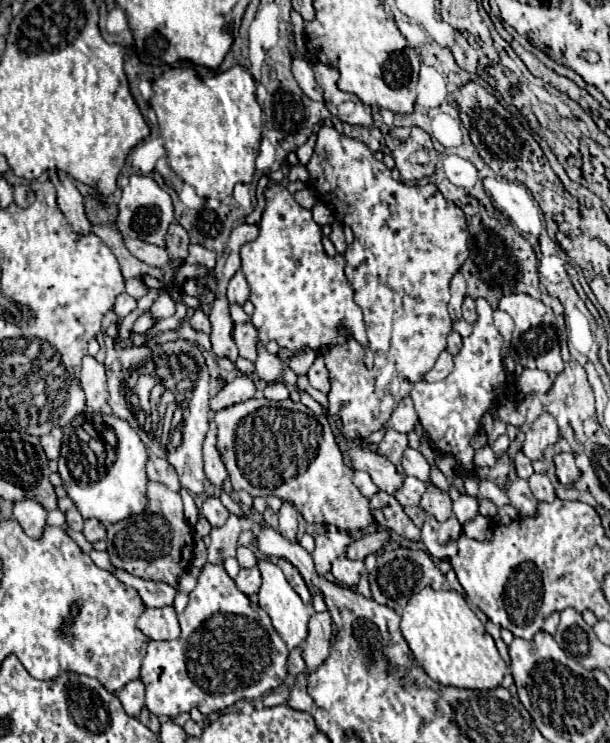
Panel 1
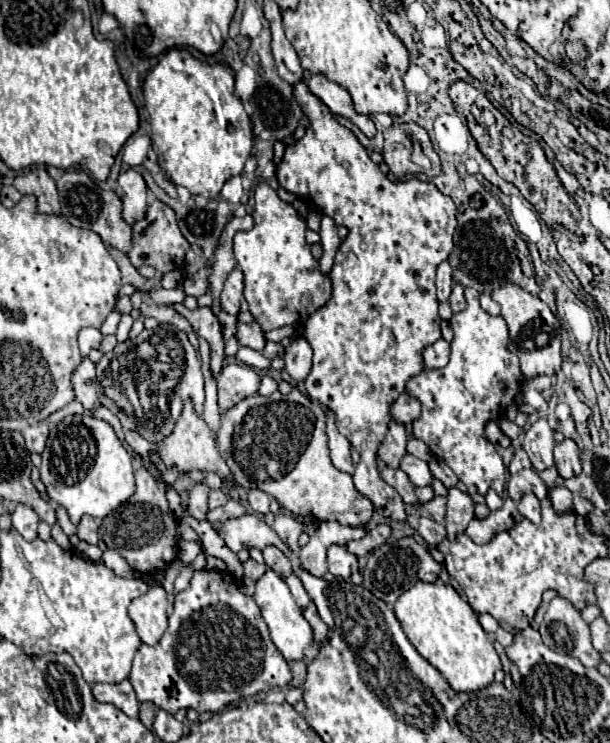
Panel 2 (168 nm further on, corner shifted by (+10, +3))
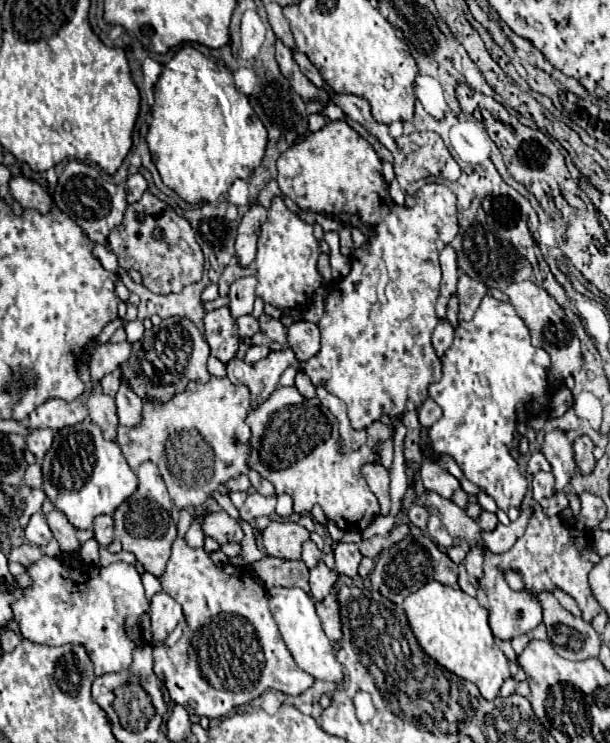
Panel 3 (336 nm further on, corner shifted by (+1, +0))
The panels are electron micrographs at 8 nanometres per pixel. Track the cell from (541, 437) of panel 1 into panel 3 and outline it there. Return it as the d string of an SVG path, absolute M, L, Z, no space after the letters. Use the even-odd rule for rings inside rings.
M551 431L545 435L541 453L547 457L547 461L553 467L553 475L555 475L555 489L561 491L563 487L569 485L571 477L577 471L575 459L573 459L573 447L567 441L563 431Z

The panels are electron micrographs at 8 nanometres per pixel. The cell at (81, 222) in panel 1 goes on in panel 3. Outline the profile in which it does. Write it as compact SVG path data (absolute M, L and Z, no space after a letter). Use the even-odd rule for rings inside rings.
M11 177L9 191L17 203L21 203L23 209L37 209L41 213L53 211L53 201L47 195L45 187L39 183L25 179L25 177Z

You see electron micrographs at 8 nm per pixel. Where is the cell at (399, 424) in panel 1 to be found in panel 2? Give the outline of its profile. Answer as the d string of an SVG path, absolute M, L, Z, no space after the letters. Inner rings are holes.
M400 394L392 404L392 420L410 424L420 416L420 402L408 394Z

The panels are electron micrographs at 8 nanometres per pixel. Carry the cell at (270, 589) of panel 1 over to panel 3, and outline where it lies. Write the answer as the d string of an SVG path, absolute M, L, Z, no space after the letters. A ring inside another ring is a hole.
M271 587L267 591L267 597L269 597L271 613L279 625L283 641L285 641L287 649L291 651L295 663L303 671L313 675L315 679L323 679L323 681L331 681L331 683L343 683L343 677L345 677L343 665L335 659L333 643L327 639L327 635L321 629L321 621L319 621L317 611L315 611L315 599L299 587L291 587L291 589Z

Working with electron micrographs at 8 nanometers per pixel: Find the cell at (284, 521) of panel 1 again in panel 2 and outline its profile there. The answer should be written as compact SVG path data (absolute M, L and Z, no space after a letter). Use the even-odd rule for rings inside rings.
M278 514L278 516L274 518L272 528L274 528L274 532L290 546L290 550L298 556L298 550L300 550L300 548L298 548L298 536L300 536L300 532L304 530L304 524L296 522L292 516Z

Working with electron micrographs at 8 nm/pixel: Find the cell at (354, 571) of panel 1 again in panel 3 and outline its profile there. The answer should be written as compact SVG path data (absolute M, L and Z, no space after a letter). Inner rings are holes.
M337 543L335 547L335 569L339 575L357 577L357 567L361 563L361 553L355 543Z

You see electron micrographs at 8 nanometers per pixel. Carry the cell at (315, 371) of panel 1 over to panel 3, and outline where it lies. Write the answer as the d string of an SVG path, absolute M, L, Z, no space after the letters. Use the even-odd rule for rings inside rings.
M295 321L287 327L289 347L295 351L299 361L311 359L319 351L319 327L311 321Z

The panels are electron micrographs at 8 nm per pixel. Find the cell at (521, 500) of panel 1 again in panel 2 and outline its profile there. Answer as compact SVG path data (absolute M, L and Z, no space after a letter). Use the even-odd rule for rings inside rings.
M522 494L522 498L516 504L524 518L528 518L534 524L540 522L540 500L534 494Z

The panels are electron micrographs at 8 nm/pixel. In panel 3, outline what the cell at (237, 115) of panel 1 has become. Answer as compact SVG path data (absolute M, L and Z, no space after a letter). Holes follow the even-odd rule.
M183 47L177 57L163 65L163 73L155 83L155 103L151 107L151 117L153 119L147 131L147 145L155 159L153 163L163 183L187 203L213 203L225 199L231 183L235 179L249 179L265 155L267 129L259 117L255 117L247 95L235 89L233 75L225 67L217 67L215 61L195 51L193 47Z

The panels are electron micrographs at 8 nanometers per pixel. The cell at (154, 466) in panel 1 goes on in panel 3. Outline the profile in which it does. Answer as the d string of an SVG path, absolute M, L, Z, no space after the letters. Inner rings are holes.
M127 379L121 381L121 387L115 395L115 401L117 401L117 415L119 415L121 425L133 427L141 421L141 399L133 391L133 387L129 385Z

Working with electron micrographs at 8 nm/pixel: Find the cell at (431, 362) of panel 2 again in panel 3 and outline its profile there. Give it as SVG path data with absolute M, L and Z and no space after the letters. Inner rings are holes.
M441 319L439 325L433 329L431 343L433 343L433 349L439 357L449 349L449 345L453 343L453 325L447 319Z

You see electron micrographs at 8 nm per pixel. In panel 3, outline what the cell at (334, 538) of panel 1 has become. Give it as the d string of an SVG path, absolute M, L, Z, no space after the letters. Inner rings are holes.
M319 563L315 569L311 569L311 595L317 599L317 601L323 601L323 597L327 597L333 589L337 581L337 573L335 571L329 571L325 567L325 563Z

